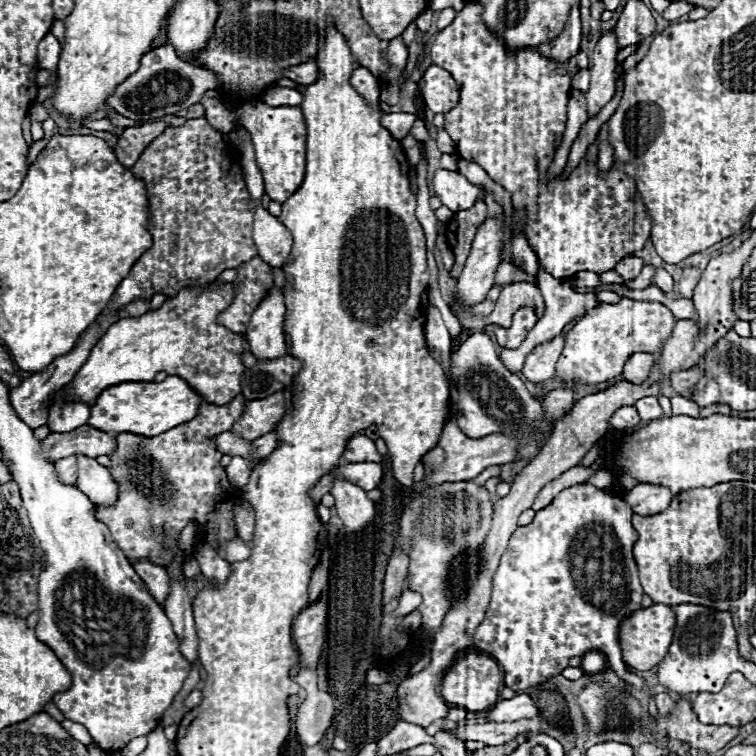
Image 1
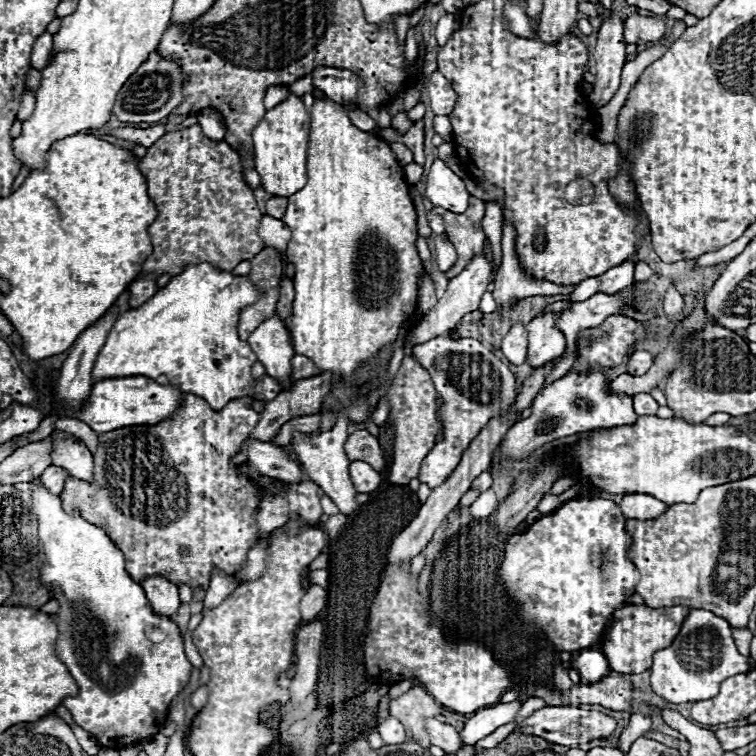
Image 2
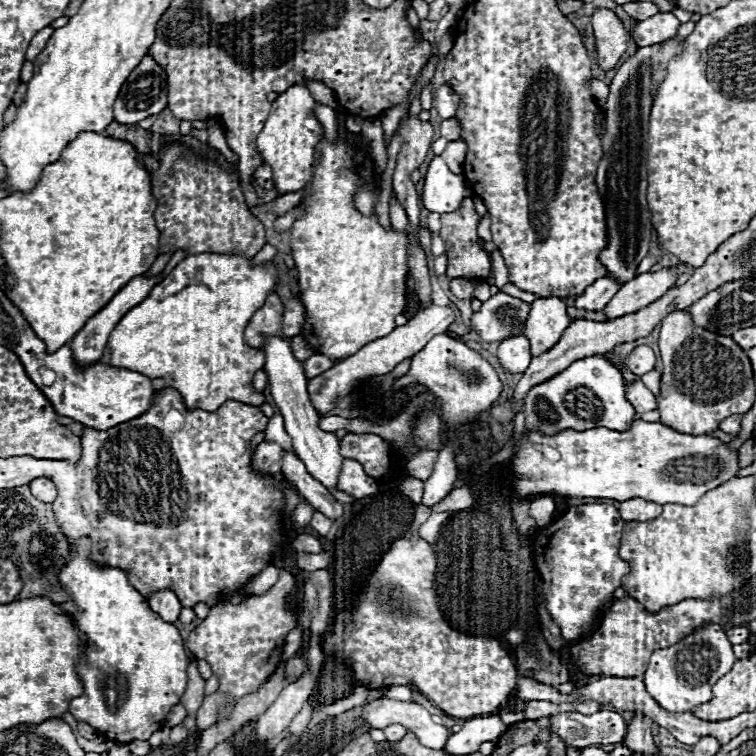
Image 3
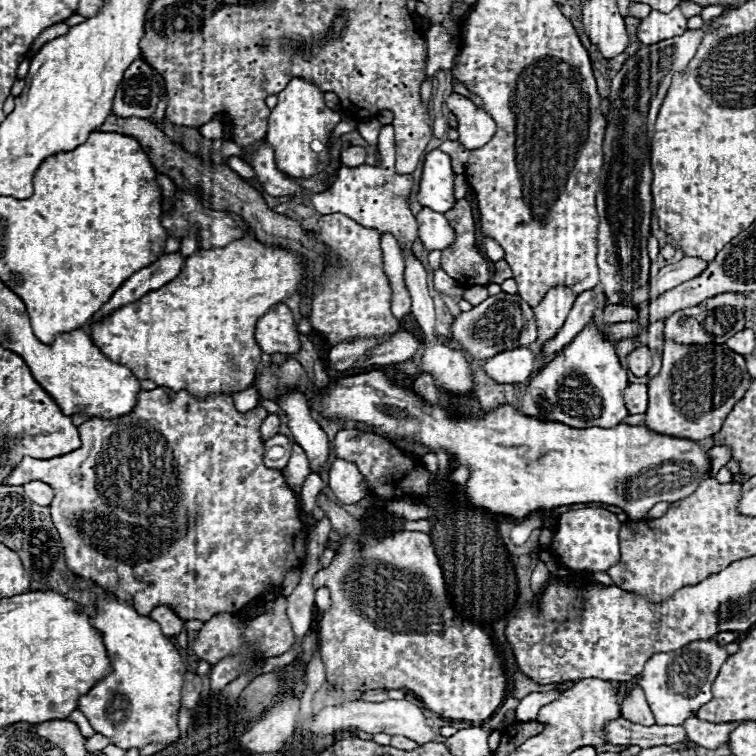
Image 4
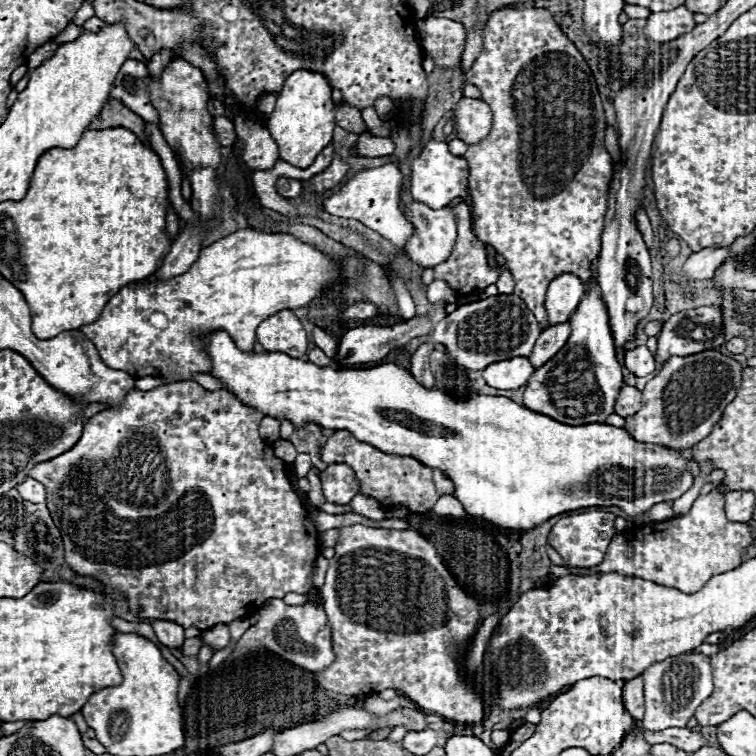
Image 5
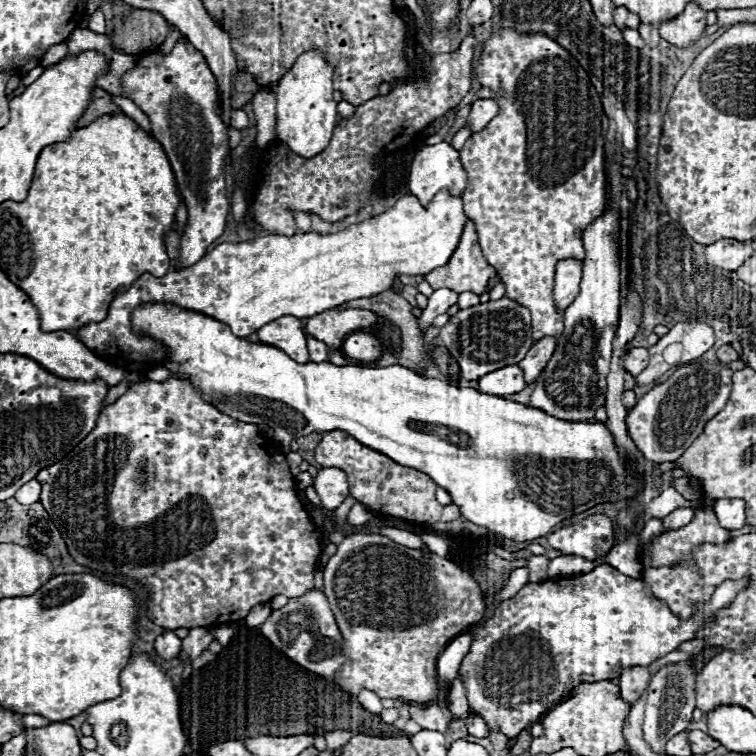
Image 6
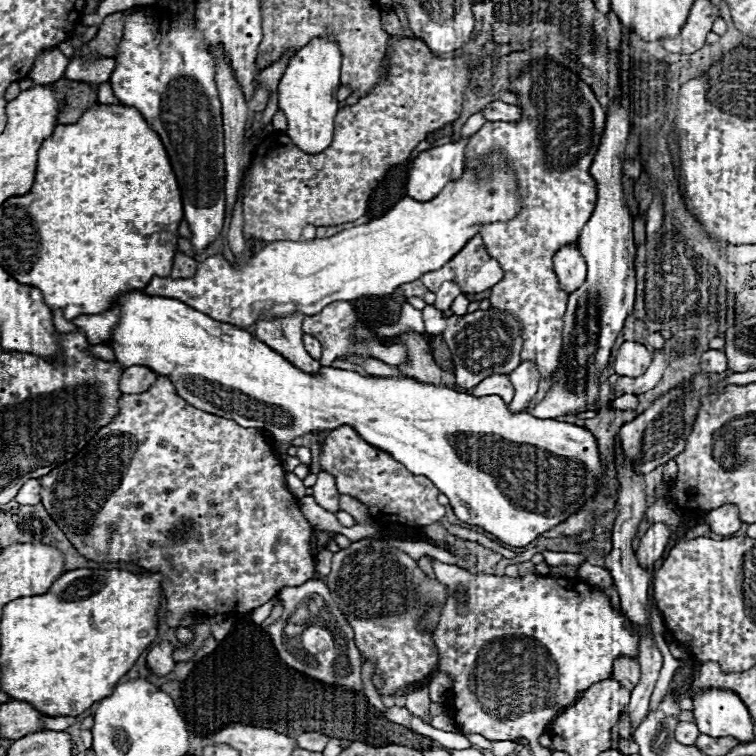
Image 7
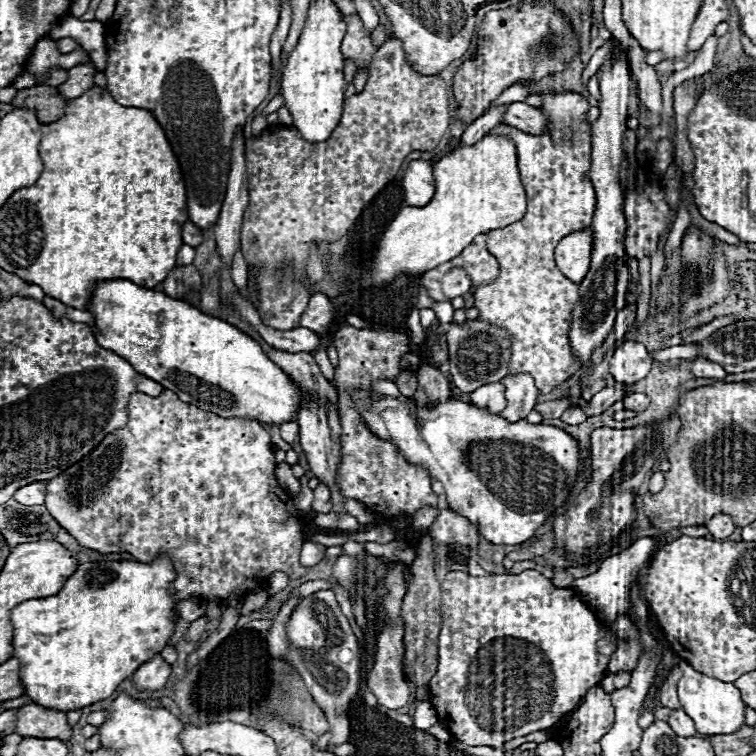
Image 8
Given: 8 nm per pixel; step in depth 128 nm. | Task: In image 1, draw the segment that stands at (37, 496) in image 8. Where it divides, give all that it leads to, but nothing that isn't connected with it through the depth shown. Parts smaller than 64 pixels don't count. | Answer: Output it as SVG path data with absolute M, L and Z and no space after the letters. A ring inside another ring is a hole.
M76 454L58 460L56 462L56 472L62 478L62 482L76 484L76 478L78 478L78 458L76 458Z

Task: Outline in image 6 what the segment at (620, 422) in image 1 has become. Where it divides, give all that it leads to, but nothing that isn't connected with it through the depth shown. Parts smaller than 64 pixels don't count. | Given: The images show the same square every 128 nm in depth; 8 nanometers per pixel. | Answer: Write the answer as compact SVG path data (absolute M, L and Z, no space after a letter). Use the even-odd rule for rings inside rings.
M610 200L606 214L584 230L582 240L586 258L580 294L564 312L564 332L558 340L556 352L536 378L536 386L530 396L532 408L568 422L592 420L596 410L606 404L606 376L610 372L612 340L618 328L622 292L626 286L626 262L622 260L624 256L618 254L612 238L618 228L626 234L628 222Z

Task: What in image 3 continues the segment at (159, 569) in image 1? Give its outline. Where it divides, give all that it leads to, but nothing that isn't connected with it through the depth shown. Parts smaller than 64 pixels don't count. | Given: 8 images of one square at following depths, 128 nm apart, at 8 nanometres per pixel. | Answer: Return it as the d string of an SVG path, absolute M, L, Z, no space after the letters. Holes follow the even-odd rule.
M156 590L148 598L150 608L164 620L164 622L176 622L182 610L182 604L178 602L176 594L172 590Z

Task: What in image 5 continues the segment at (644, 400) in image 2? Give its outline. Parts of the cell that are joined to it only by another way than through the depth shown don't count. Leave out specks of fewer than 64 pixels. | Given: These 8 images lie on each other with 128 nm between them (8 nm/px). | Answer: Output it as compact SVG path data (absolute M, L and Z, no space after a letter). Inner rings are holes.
M624 386L616 400L616 414L622 418L634 416L642 406L642 392L634 386Z

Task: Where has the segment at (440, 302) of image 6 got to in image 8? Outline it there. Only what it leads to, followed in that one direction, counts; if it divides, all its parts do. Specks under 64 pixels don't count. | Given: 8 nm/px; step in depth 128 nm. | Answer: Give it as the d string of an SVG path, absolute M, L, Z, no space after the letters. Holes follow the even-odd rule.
M450 270L446 278L442 278L442 292L448 300L464 296L468 290L470 290L470 280L464 270Z

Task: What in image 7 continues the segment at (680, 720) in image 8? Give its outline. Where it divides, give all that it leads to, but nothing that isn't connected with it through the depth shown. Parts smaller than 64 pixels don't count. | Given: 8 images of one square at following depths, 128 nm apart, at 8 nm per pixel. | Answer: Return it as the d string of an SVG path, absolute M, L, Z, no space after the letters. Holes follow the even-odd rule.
M680 722L680 724L676 726L676 740L678 740L680 744L684 744L684 746L694 746L698 734L700 734L700 732L698 732L698 728L696 728L694 722Z

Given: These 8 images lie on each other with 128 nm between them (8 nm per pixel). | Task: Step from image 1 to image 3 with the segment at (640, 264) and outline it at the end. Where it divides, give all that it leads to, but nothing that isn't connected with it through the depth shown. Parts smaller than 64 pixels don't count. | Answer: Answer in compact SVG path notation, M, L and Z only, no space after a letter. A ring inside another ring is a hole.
M604 276L598 278L592 286L588 286L584 290L584 294L574 302L576 308L584 308L584 310L602 310L602 306L606 306L606 302L610 302L610 298L614 298L614 294L620 290L620 282L614 280L612 276Z

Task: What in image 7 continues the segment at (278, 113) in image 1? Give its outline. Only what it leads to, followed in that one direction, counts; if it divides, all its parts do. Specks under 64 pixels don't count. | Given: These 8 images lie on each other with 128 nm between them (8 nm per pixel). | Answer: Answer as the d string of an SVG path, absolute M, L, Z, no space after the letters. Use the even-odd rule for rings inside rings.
M314 38L292 56L284 76L280 78L278 106L288 118L286 134L308 154L318 154L332 142L334 116L338 112L336 92L340 88L340 60L342 56L336 42L328 38Z

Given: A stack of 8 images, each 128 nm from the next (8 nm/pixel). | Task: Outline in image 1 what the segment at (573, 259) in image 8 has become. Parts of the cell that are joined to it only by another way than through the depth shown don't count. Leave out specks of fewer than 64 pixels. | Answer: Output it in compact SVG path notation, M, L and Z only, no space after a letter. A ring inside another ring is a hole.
M573 320L567 324L565 329L558 335L558 338L538 346L538 350L532 350L526 356L526 362L524 362L524 368L522 368L522 374L526 376L526 380L542 384L542 382L548 382L554 376L554 366L558 362L562 346L564 346L562 338L564 338L566 332L572 329L576 322L577 320Z

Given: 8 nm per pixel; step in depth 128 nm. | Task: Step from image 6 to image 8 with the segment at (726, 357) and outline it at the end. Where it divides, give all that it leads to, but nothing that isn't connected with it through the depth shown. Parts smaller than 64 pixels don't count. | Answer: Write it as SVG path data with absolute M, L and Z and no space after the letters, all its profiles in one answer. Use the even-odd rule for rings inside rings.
M696 358L692 362L690 370L696 378L718 378L720 380L720 378L726 376L724 368L718 362L712 362L712 360L706 360L706 358Z

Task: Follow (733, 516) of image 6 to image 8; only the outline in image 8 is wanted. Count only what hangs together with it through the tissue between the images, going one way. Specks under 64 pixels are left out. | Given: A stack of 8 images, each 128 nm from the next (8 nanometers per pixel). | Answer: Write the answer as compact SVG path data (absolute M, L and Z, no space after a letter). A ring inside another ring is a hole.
M716 514L716 516L712 516L704 526L708 528L708 532L714 538L728 538L734 532L734 528L736 528L736 524L732 522L732 518L728 514Z

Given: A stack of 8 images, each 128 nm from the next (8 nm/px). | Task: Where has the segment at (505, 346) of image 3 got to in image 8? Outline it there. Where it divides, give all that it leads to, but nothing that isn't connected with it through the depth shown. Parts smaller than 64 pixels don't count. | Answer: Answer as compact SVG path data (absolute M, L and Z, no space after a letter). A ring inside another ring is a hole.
M492 382L476 388L472 394L472 402L476 406L486 406L488 410L494 410L496 414L506 408L506 398L504 398L504 384L502 382Z

